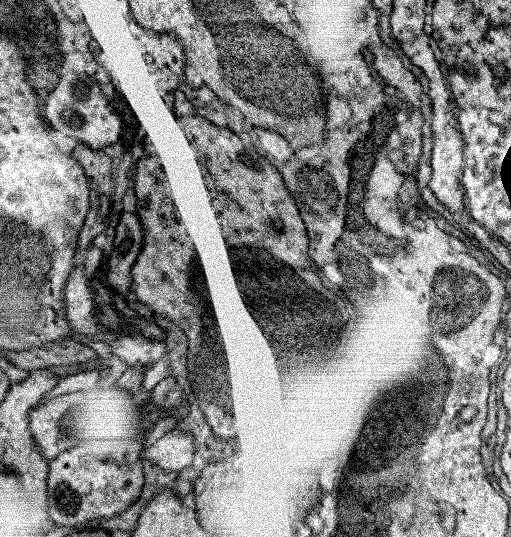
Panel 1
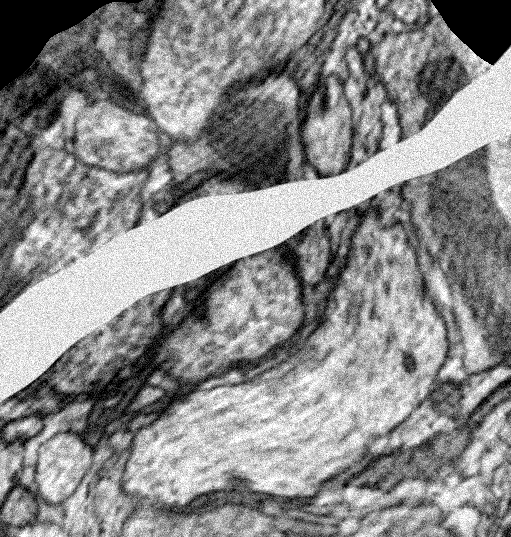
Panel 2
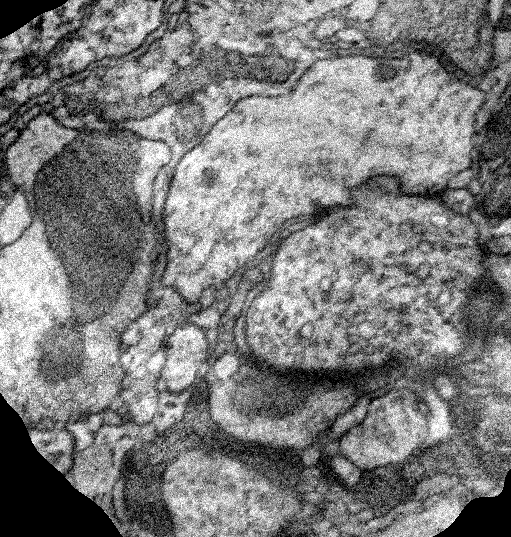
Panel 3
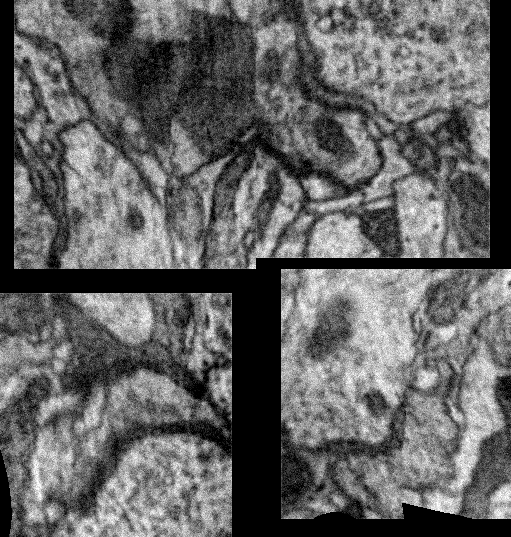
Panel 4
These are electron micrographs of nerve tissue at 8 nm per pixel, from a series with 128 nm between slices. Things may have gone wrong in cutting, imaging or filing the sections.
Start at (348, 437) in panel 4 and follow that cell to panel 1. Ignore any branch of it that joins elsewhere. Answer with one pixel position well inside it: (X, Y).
(239, 228)

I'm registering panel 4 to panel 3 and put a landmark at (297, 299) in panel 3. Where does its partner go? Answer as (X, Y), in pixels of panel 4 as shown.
(202, 503)

